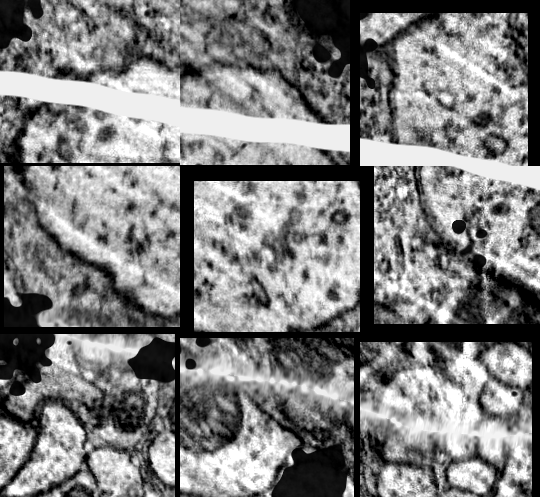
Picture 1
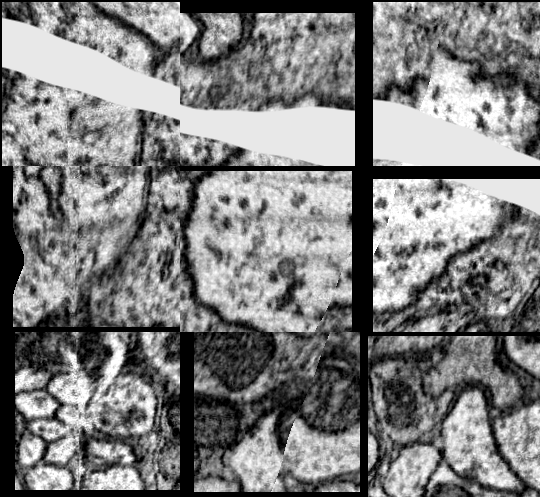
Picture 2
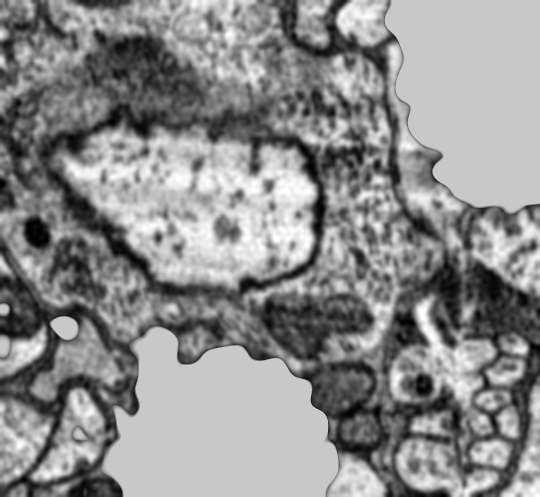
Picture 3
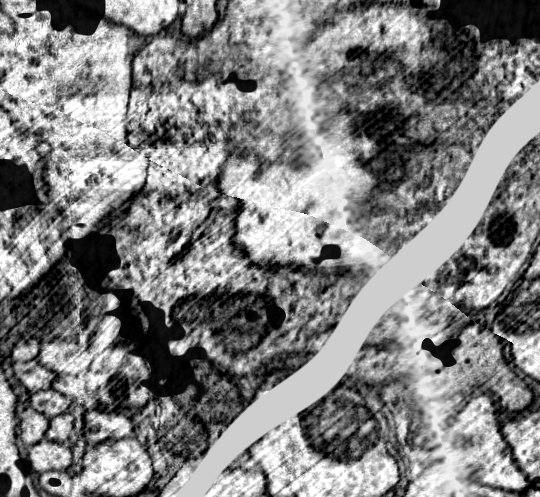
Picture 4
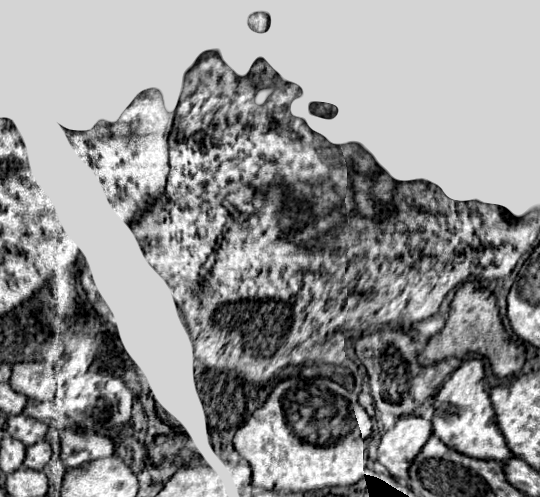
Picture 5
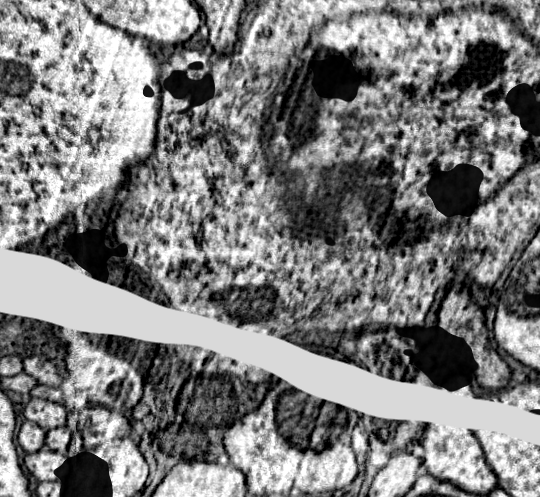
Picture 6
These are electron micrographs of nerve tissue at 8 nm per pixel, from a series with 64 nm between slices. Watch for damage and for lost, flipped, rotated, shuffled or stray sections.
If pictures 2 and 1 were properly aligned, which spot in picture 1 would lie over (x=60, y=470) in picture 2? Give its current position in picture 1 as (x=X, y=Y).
(x=457, y=467)

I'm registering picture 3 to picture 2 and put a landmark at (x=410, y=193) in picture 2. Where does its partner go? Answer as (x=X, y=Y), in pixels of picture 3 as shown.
(x=141, y=176)

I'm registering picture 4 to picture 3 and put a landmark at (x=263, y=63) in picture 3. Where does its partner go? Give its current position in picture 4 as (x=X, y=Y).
(x=250, y=48)

